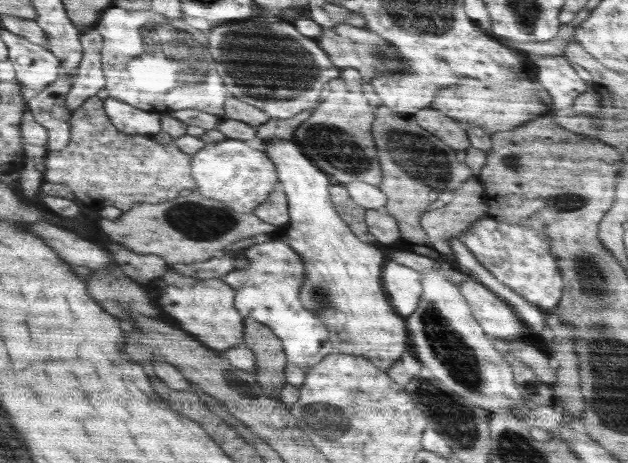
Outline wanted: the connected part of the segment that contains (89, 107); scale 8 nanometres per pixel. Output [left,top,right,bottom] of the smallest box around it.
[43,96,197,211]

